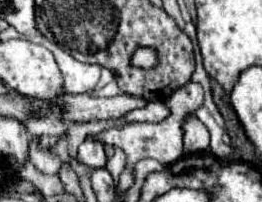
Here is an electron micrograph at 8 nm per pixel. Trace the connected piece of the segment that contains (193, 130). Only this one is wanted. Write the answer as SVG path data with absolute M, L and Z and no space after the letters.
M189 114L183 122L183 152L187 154L209 154L209 130L199 122L195 114Z

